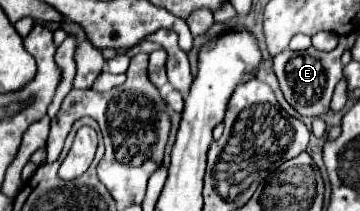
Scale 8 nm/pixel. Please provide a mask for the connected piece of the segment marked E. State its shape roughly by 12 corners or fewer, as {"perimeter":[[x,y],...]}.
{"perimeter":[[344,46],[274,56],[300,116],[322,116],[342,78]]}

